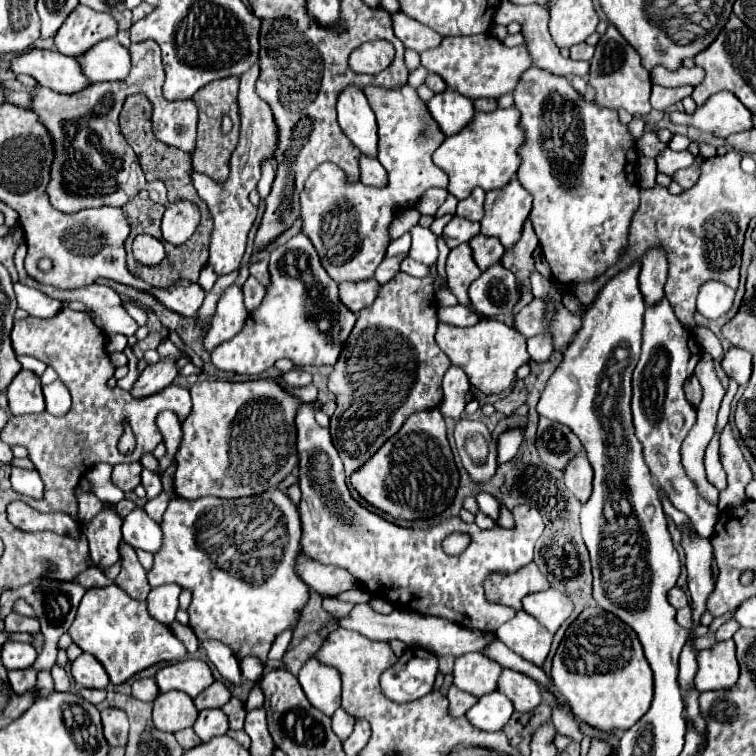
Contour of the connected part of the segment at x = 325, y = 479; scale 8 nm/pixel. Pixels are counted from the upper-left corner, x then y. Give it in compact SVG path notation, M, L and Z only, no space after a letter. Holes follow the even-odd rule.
M312 403L298 407L296 449L300 459L298 485L302 489L298 509L302 519L302 553L320 563L348 569L370 595L388 599L400 609L442 617L468 629L494 633L516 615L512 607L486 603L482 585L488 573L508 575L532 561L534 543L544 531L542 517L536 509L528 505L514 507L514 529L496 525L482 531L476 523L464 523L460 517L452 517L430 529L402 529L364 509L350 497L342 459L332 445L328 429L316 423ZM450 533L470 535L470 545L456 557L442 551L442 541Z

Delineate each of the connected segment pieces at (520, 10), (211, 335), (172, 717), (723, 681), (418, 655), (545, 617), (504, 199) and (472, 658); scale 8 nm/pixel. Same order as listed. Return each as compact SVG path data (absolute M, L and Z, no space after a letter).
M500 3L498 11L494 13L494 21L496 23L512 23L518 21L522 25L522 33L526 37L526 47L530 49L532 61L536 67L546 69L554 75L564 75L564 77L572 77L572 75L582 75L586 77L590 71L590 63L588 61L572 61L572 59L564 59L556 47L556 43L552 41L550 33L548 33L548 9L538 7L538 5L512 5L512 3Z
M236 285L226 289L222 293L222 297L218 301L218 309L210 321L212 327L204 339L204 347L208 351L212 351L220 343L234 337L236 331L242 329L246 317L248 317L248 311L246 311L244 301L242 301L242 289L238 289Z
M182 691L160 693L154 701L154 725L160 731L176 733L180 729L192 727L198 717L198 709L190 695Z
M728 639L716 643L712 649L702 649L698 655L698 667L694 681L700 693L734 687L740 675L734 641Z
M406 649L400 661L382 673L380 687L388 699L406 703L428 695L434 689L436 673L436 655L430 655L430 651L424 649Z
M548 589L542 593L532 593L522 603L524 603L524 611L530 613L532 617L536 617L550 633L556 633L560 629L560 625L574 611L570 597L566 597L554 589Z
M512 179L506 187L486 193L486 215L480 221L482 235L496 237L506 251L522 237L522 227L532 209L532 195Z
M466 653L454 663L454 685L476 697L482 697L498 687L500 673L502 667L494 659L482 653Z

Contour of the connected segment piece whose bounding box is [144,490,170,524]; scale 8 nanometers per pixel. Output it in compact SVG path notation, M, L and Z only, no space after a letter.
M162 490L158 497L147 501L144 506L144 510L151 518L153 518L158 524L160 524L169 501L169 496L165 491Z

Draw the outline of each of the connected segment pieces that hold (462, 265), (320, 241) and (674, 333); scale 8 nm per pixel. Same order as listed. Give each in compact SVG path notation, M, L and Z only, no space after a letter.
M462 243L460 247L450 251L448 261L446 261L446 273L448 273L448 287L456 295L458 303L466 305L470 311L474 311L474 307L470 307L468 287L474 279L478 279L478 275L482 271L474 263L472 249L470 249L468 243Z
M404 83L396 89L386 89L378 85L366 87L366 99L376 113L378 125L378 160L388 171L388 185L386 187L370 187L358 183L348 183L346 173L334 163L322 163L318 169L310 173L306 179L304 191L300 195L300 217L302 217L302 233L308 235L312 245L316 247L320 261L332 279L340 281L364 281L374 277L376 267L384 259L386 247L390 245L390 223L396 217L396 205L406 205L408 209L414 207L426 189L430 187L448 187L448 175L432 163L432 153L442 145L446 135L438 131L426 103L418 97L416 89Z
M662 299L654 307L648 307L642 329L642 355L632 375L630 409L632 409L636 437L642 443L644 461L652 477L658 481L660 491L668 497L668 501L676 509L684 511L692 519L698 535L710 539L720 512L716 505L706 503L706 499L702 499L698 487L694 487L694 481L686 475L680 461L682 441L696 423L696 409L686 401L682 387L684 381L692 377L700 357L702 351L694 333L682 327L682 323L678 323L666 299Z

